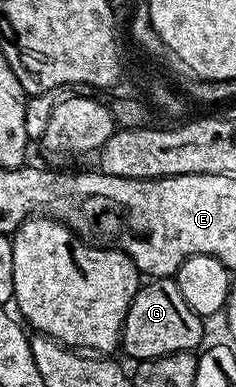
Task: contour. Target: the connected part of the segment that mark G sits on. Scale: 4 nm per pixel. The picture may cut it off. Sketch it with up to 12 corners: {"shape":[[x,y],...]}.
{"shape":[[152,278],[124,316],[132,362],[192,352],[201,317],[172,278]]}

